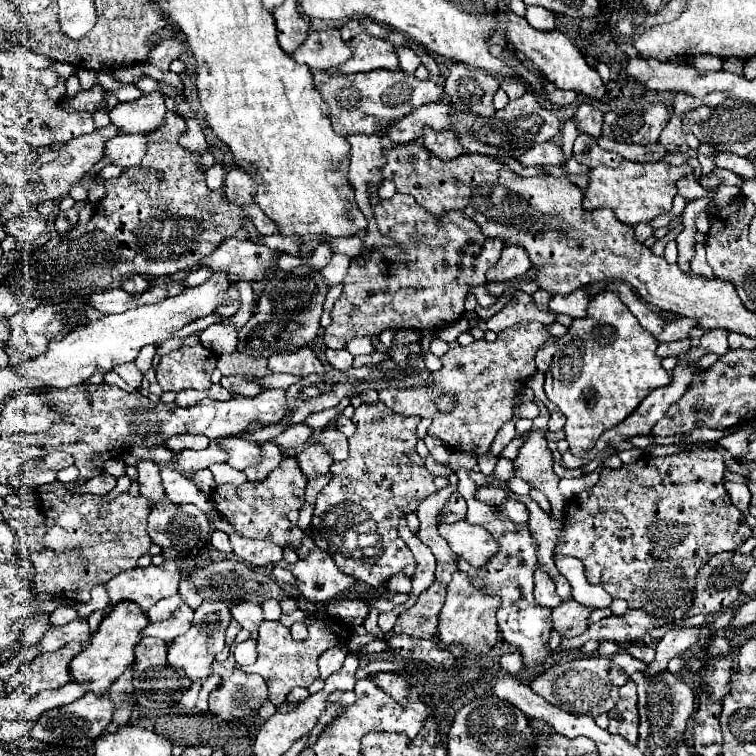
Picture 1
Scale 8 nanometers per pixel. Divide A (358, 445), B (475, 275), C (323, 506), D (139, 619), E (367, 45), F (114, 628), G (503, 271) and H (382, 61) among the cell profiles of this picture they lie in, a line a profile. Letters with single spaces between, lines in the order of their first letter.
A C
B
D F
E H
G

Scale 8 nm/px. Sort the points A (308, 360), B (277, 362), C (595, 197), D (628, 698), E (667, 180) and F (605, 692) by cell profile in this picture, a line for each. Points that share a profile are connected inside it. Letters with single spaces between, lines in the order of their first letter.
A B
C E
D
F

